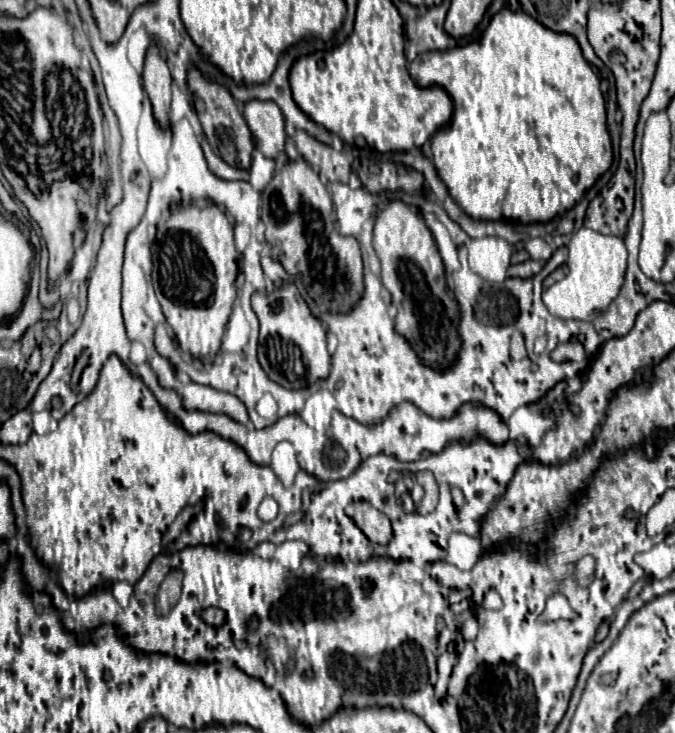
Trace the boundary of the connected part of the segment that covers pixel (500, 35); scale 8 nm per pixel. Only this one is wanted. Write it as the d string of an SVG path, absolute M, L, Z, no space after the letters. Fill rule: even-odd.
M504 8L490 20L490 26L484 30L480 40L466 44L466 46L450 48L448 52L424 52L424 54L416 56L416 60L412 62L412 78L416 80L418 86L440 86L452 98L452 104L454 104L452 120L432 136L434 166L438 170L438 176L446 184L450 196L456 200L456 204L464 212L468 212L468 216L472 216L476 220L508 220L514 224L550 222L558 214L564 214L566 210L576 206L576 202L580 202L582 194L612 164L612 142L610 142L608 126L606 126L606 106L604 106L604 96L602 96L600 80L598 80L596 72L584 60L574 36L552 32L550 28L544 28L544 24L532 20L532 16L528 16L526 12L512 12L512 10Z

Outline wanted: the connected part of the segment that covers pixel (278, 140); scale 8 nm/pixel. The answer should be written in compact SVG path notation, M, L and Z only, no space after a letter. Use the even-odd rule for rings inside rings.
M248 100L244 104L244 118L254 136L256 148L268 156L276 158L284 152L286 132L284 132L284 116L276 102L272 100Z

